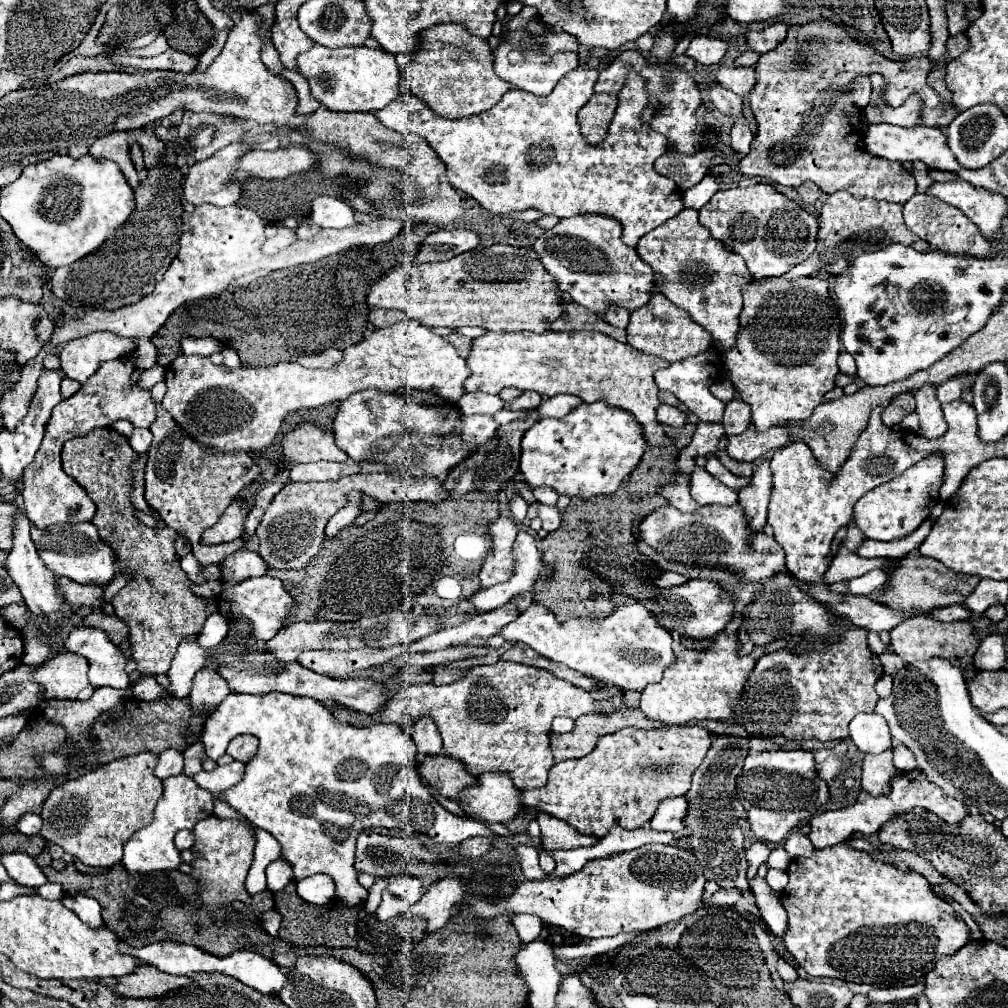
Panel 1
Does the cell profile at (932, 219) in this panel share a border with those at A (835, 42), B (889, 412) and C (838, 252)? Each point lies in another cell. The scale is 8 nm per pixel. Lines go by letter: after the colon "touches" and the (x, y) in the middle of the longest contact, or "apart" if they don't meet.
A: touches (909, 199)
B: apart
C: touches (913, 231)

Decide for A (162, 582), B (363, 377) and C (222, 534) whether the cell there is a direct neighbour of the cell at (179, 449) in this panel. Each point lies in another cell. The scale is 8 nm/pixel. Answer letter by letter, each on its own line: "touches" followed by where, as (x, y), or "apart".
A: touches (174, 530)
B: touches (190, 433)
C: touches (215, 523)

